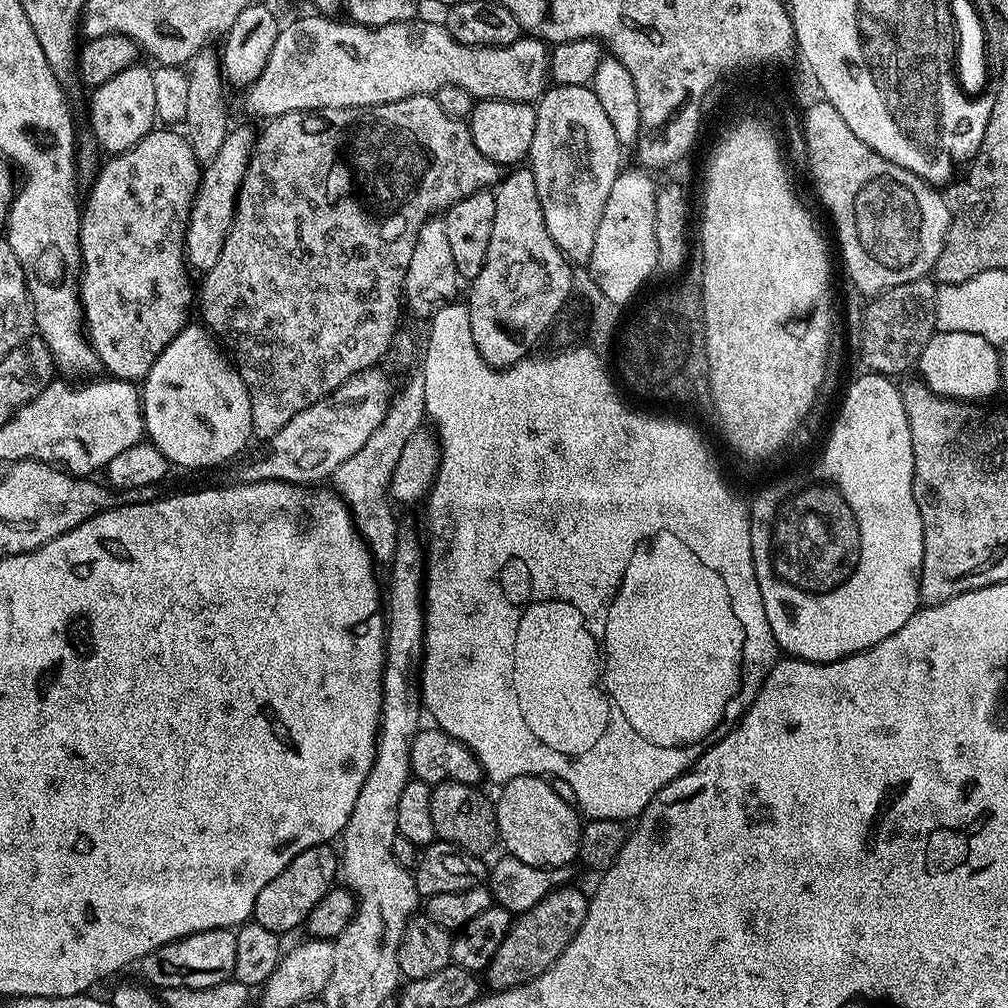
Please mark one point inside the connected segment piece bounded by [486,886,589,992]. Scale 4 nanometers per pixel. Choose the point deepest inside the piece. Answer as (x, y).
(536, 938)

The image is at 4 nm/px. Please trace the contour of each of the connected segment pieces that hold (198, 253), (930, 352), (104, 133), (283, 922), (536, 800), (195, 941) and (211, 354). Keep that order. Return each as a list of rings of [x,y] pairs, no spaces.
[[[234,127],[227,133],[225,141],[218,149],[218,154],[205,163],[202,168],[200,185],[188,215],[188,225],[184,231],[184,258],[189,269],[197,268],[200,274],[209,272],[222,254],[226,234],[232,225],[236,213],[236,198],[242,178],[246,174],[248,160],[252,156],[254,132],[248,128]]]
[[[962,330],[935,331],[926,342],[918,361],[919,379],[931,392],[951,396],[953,400],[983,401],[983,396],[1001,391],[1000,352],[982,334],[966,334]]]
[[[137,62],[122,70],[120,74],[114,74],[114,78],[110,78],[91,93],[92,125],[90,125],[90,131],[95,136],[97,145],[105,153],[115,154],[130,150],[144,135],[153,131],[157,123],[153,69],[143,68],[142,64]]]
[[[331,843],[310,846],[310,850],[302,850],[298,858],[278,874],[270,882],[266,882],[262,894],[254,898],[254,910],[251,919],[258,926],[266,926],[266,930],[277,934],[292,932],[303,925],[308,919],[310,910],[322,902],[322,898],[329,892],[338,880],[338,852],[332,849]]]
[[[519,776],[503,781],[500,797],[495,797],[496,831],[503,851],[530,866],[563,868],[580,854],[581,817],[573,805],[558,796],[543,776]]]
[[[230,928],[202,930],[181,940],[158,946],[138,962],[144,971],[143,979],[157,989],[165,988],[205,988],[218,986],[218,982],[233,979],[236,933]]]
[[[189,323],[168,343],[166,350],[158,354],[154,366],[150,366],[142,381],[144,431],[147,439],[164,455],[169,465],[176,467],[177,464],[180,468],[216,468],[234,459],[247,446],[248,439],[253,439],[252,407],[244,380],[236,371],[233,361],[222,351],[211,331],[195,323]]]

